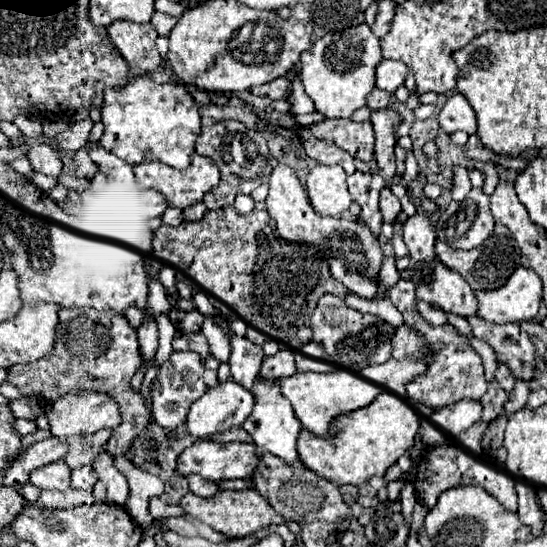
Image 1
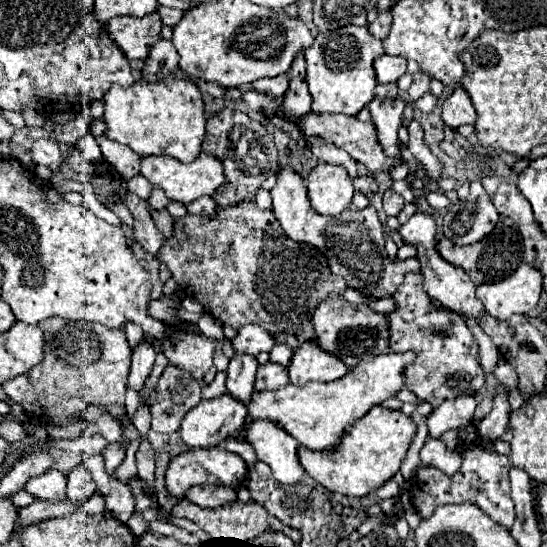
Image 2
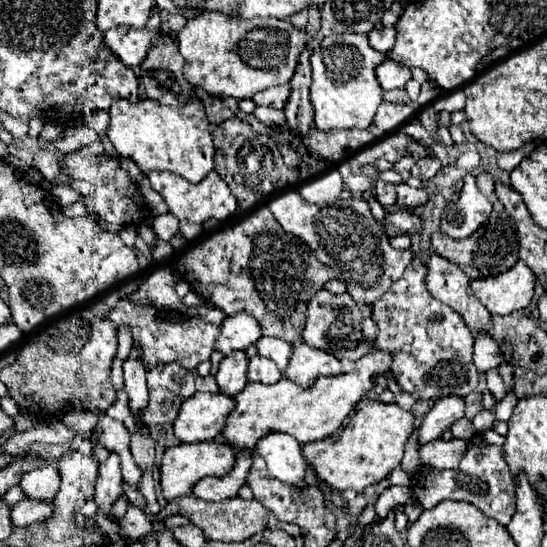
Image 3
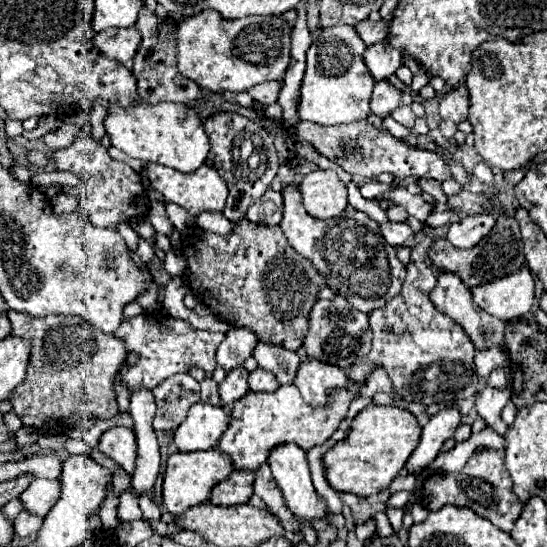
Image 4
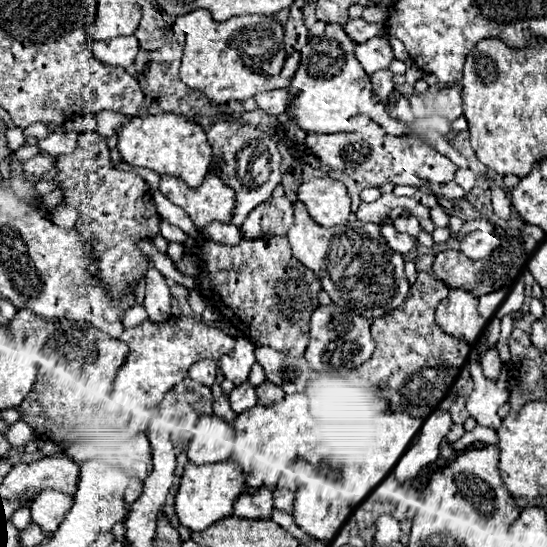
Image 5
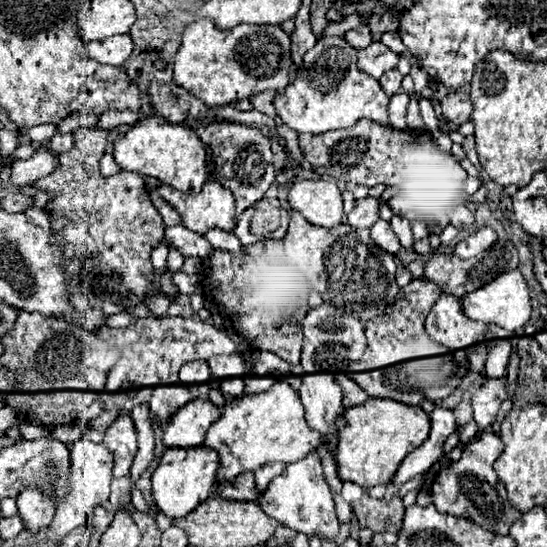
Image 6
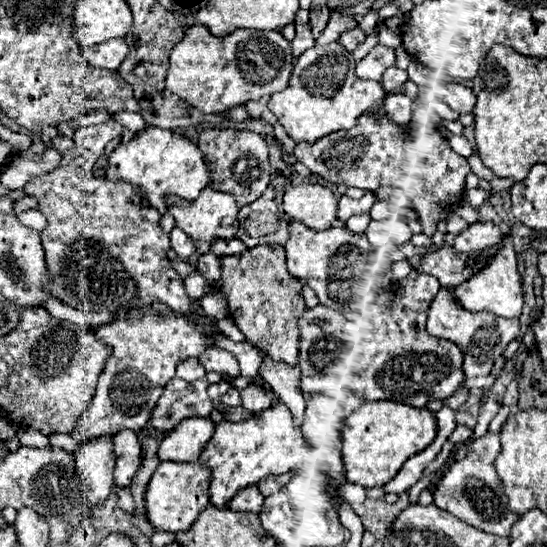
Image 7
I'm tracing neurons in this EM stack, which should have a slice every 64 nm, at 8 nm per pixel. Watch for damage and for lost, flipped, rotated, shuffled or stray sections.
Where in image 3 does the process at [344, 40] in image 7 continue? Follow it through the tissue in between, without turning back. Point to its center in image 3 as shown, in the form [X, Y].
[383, 41]

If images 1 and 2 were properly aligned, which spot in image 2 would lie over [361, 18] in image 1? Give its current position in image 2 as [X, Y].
[363, 14]

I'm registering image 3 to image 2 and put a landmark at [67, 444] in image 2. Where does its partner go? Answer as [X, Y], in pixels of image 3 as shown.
[61, 435]

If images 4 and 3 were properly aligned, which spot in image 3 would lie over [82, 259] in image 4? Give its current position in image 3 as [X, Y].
[91, 274]

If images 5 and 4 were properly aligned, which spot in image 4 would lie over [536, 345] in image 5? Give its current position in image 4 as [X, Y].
[542, 348]

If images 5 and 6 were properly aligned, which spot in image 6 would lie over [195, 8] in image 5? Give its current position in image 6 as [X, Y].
[202, 14]

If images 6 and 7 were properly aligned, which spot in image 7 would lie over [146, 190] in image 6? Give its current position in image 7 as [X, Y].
[144, 191]

